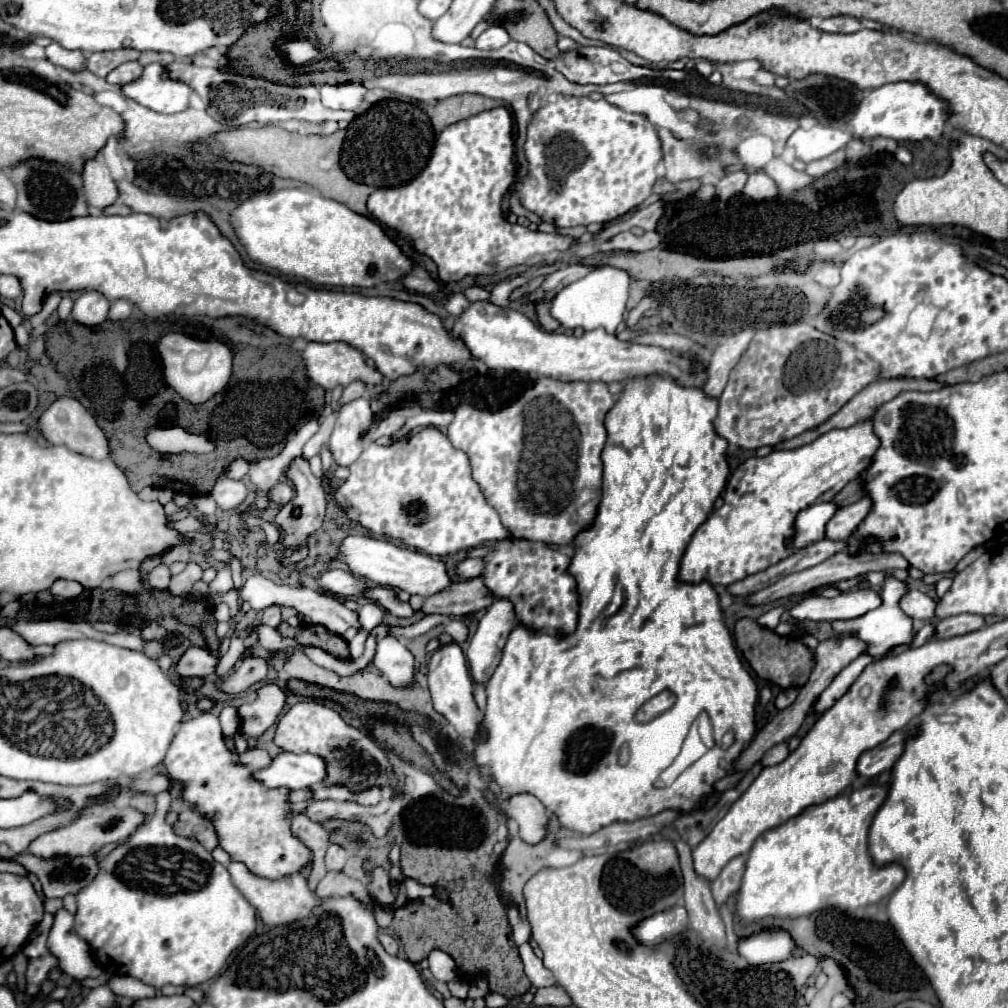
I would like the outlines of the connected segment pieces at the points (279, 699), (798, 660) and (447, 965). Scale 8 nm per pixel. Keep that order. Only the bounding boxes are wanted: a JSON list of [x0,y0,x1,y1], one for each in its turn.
[[238,684,286,736],[734,618,814,688],[428,948,458,982]]

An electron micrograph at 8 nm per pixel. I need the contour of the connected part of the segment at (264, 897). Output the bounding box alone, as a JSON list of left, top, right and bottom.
[228,862,320,928]

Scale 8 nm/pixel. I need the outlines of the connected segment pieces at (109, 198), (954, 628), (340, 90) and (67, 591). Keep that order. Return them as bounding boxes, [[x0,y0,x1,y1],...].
[[82,154,118,210],[934,614,984,638],[320,84,368,114],[48,580,84,598]]

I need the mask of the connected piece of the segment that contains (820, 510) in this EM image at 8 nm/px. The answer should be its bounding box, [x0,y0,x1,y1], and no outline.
[792,502,838,548]

